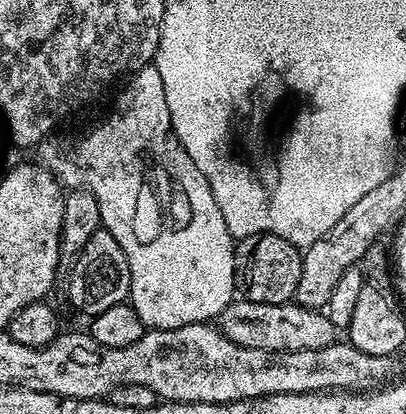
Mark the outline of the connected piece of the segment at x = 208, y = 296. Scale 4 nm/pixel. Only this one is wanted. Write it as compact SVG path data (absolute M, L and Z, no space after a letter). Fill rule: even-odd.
M85 131L81 140L59 148L55 139L39 141L39 163L47 168L65 189L84 189L94 196L101 211L103 231L114 234L114 242L122 246L126 262L130 266L130 290L128 295L138 318L142 318L145 329L177 328L187 324L202 324L215 321L234 300L238 285L236 282L236 249L234 238L214 202L210 182L188 182L186 190L192 196L194 218L190 230L174 232L168 240L146 240L138 232L138 216L134 208L134 180L138 176L136 158L128 156L126 136L118 138L118 132L90 134ZM112 142L112 150L98 150ZM204 228L212 228L204 230ZM206 234L212 234L210 240Z

